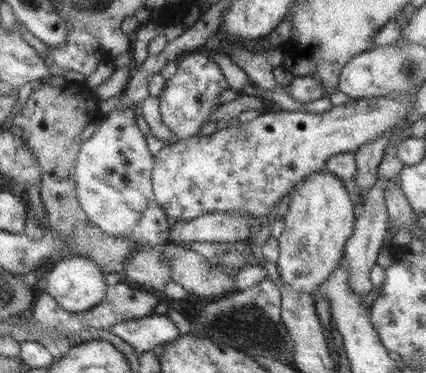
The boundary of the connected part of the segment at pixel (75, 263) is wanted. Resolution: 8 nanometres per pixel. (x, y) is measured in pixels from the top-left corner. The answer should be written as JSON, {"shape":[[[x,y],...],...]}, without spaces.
{"shape":[[[71,256],[56,261],[47,279],[46,292],[55,298],[63,309],[75,313],[84,312],[99,305],[108,288],[103,270],[95,261],[85,256]]]}

